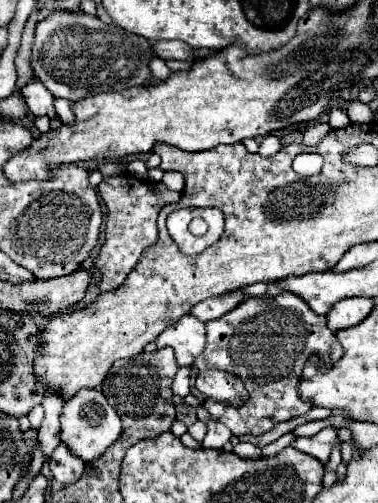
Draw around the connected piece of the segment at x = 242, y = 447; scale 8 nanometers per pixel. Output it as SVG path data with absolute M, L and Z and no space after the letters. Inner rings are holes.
M239 442L234 446L233 452L242 458L261 457L261 449L250 442Z

